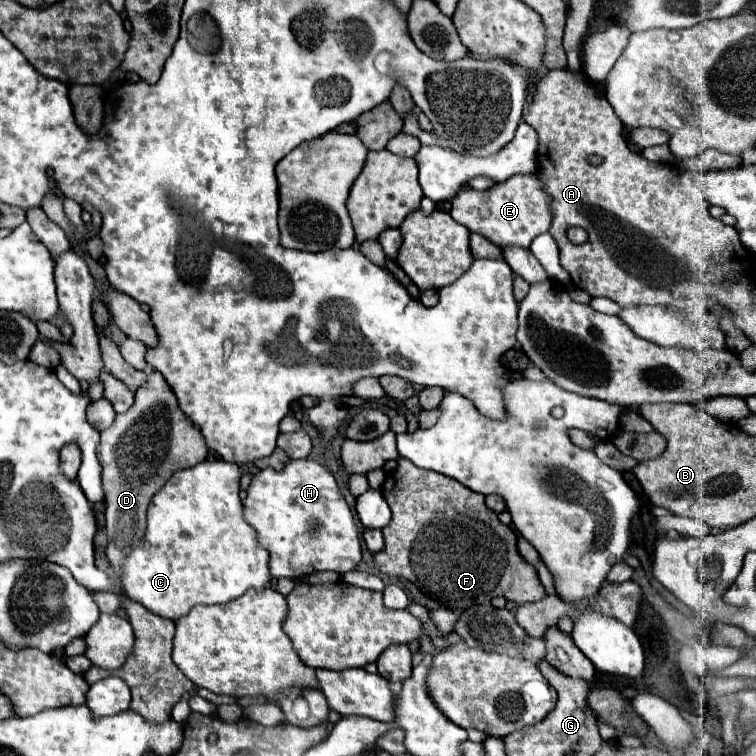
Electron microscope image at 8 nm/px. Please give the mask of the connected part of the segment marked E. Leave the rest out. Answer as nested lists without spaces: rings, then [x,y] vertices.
[[[537,174],[515,176],[503,184],[495,184],[485,192],[477,192],[473,188],[463,188],[451,200],[451,218],[463,224],[469,232],[477,232],[485,236],[499,248],[517,246],[529,250],[535,236],[543,234],[551,226],[551,212],[547,208],[549,196],[543,192]]]

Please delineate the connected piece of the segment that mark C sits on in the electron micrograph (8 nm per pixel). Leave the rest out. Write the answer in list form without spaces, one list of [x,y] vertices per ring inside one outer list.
[[[205,460],[169,478],[149,504],[149,518],[141,544],[137,544],[121,564],[121,586],[129,600],[143,604],[157,616],[179,620],[189,614],[195,604],[225,604],[239,598],[249,588],[263,590],[269,584],[269,554],[257,544],[255,530],[243,520],[239,478],[241,468],[225,460]]]

